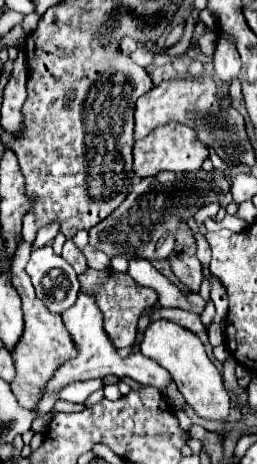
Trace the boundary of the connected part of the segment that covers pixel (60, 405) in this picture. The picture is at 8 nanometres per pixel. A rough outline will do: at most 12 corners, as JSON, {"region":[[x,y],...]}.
{"region":[[64,400],[55,403],[52,414],[58,412],[79,412],[84,403],[71,403]]}

